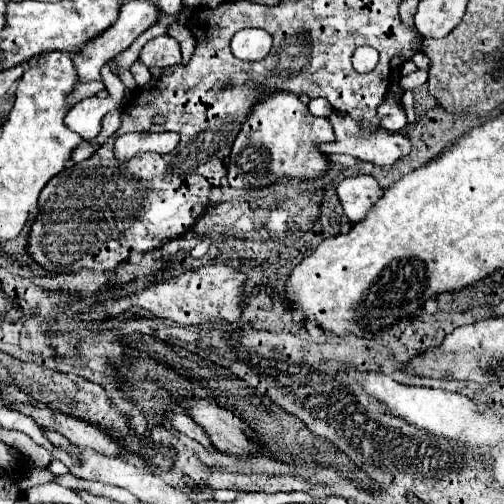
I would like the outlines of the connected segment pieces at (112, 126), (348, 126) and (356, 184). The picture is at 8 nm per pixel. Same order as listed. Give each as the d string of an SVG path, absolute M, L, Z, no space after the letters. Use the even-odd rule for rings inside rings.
M111 110L111 112L105 116L105 120L103 120L103 128L101 128L99 136L93 140L93 144L101 146L111 134L117 132L119 126L121 126L121 110Z
M333 110L327 118L329 118L333 130L335 130L335 140L333 142L321 142L319 144L319 150L325 152L327 156L329 154L349 154L349 156L355 156L359 160L369 160L369 162L379 164L379 166L389 166L411 150L411 142L403 134L399 134L399 132L393 134L393 132L387 132L387 130L369 132L369 130L361 128L347 112Z
M369 174L347 176L337 184L339 202L351 222L363 220L367 210L381 198L381 192L377 180Z

